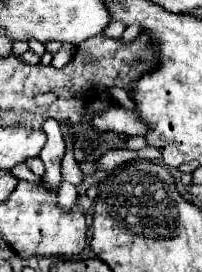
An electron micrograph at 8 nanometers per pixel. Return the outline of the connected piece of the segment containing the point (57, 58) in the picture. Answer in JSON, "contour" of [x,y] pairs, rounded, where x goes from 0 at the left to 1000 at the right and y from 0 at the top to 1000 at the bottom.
{"contour":[[[307,162],[307,176],[267,199],[257,235],[267,235],[277,250],[307,250],[317,235],[337,235],[337,228],[347,228],[347,213],[356,213],[366,184],[376,184],[376,169],[366,169],[366,162]]]}

